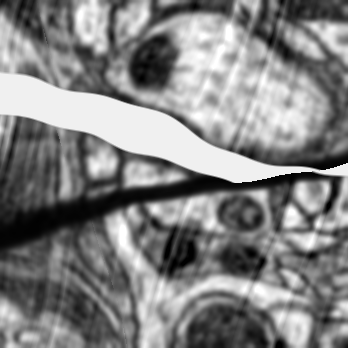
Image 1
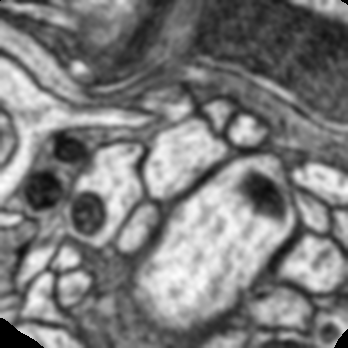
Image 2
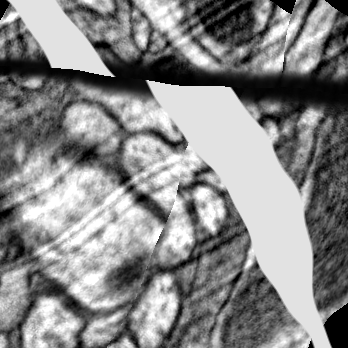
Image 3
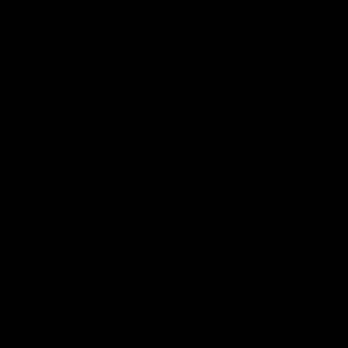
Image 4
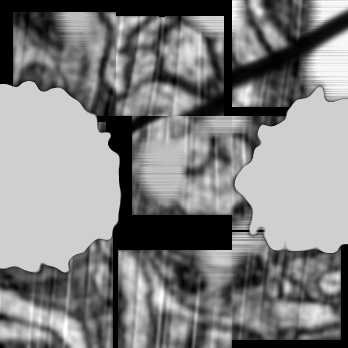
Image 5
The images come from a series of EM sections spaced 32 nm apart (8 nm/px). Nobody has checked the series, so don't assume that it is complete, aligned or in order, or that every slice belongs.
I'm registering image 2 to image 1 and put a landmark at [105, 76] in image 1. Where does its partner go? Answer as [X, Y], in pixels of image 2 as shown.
[275, 157]

